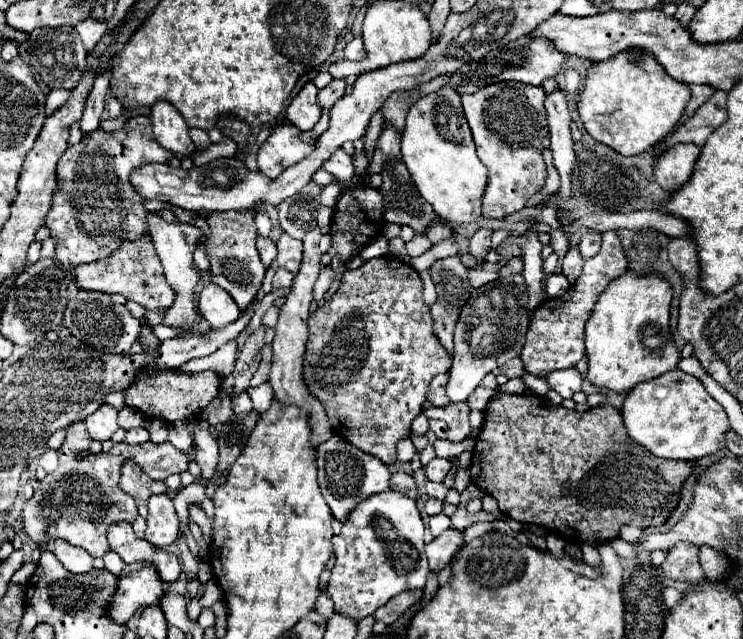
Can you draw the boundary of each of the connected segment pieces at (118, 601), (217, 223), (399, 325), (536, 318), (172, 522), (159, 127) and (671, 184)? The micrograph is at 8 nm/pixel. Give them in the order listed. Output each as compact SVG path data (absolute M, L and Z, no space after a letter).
M144 564L140 570L134 570L128 576L120 578L118 594L110 606L110 616L116 622L128 622L140 608L160 604L162 596L164 582L160 580L156 566Z
M256 210L246 212L214 212L208 214L208 226L210 234L206 238L206 254L210 258L210 272L212 282L222 286L238 304L238 308L244 312L252 306L252 302L258 296L262 278L264 278L264 264L260 262L258 250L256 250L256 226L254 226L254 214Z
M394 256L372 258L372 260L364 262L360 268L356 268L356 270L346 270L338 292L328 302L324 302L322 306L318 306L310 314L310 318L308 318L308 330L310 330L310 334L308 334L308 342L306 342L306 354L304 354L304 384L310 390L310 394L316 396L322 402L322 406L326 408L326 414L328 414L332 430L336 434L344 436L350 444L358 446L360 450L378 456L386 464L392 464L396 460L396 442L410 436L410 424L412 424L412 420L424 408L430 380L436 374L448 372L450 370L450 362L452 362L448 350L442 348L440 340L434 334L434 320L430 316L430 310L422 302L422 278L418 276L418 272L410 264L402 262L400 258L394 258Z
M604 232L600 252L594 258L590 258L590 262L584 262L584 270L578 282L562 298L546 300L534 310L530 330L526 334L526 344L520 356L524 368L530 374L546 376L554 370L574 368L580 362L580 358L584 356L584 324L590 318L594 302L608 286L608 282L624 274L626 270L628 270L628 262L620 238L614 232Z
M168 494L150 496L148 500L148 518L146 518L146 540L152 546L164 548L178 538L180 522L174 510L174 504Z
M158 102L152 106L150 118L152 118L154 138L158 140L160 146L174 152L176 156L190 156L196 152L194 142L190 140L188 134L188 126L182 114L174 110L174 106L170 106L168 102Z
M694 144L672 146L670 150L666 150L666 154L662 154L662 158L654 162L654 180L662 190L674 194L690 180L698 156L700 148Z

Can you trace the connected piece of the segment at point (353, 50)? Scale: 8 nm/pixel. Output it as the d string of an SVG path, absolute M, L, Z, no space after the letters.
M354 36L354 40L350 44L346 44L344 58L348 58L348 60L364 58L364 46L362 46L362 38L360 36Z

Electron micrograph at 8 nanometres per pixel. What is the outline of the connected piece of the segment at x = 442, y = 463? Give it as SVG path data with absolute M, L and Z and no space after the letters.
M434 458L426 468L426 478L432 480L432 482L442 482L446 472L450 470L450 462L444 460L444 458Z

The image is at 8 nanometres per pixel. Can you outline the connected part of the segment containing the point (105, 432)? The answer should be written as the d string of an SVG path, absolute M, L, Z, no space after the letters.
M102 404L94 414L90 414L90 418L84 420L90 438L94 438L98 442L110 440L112 434L118 430L116 416L118 416L118 410L108 404Z

